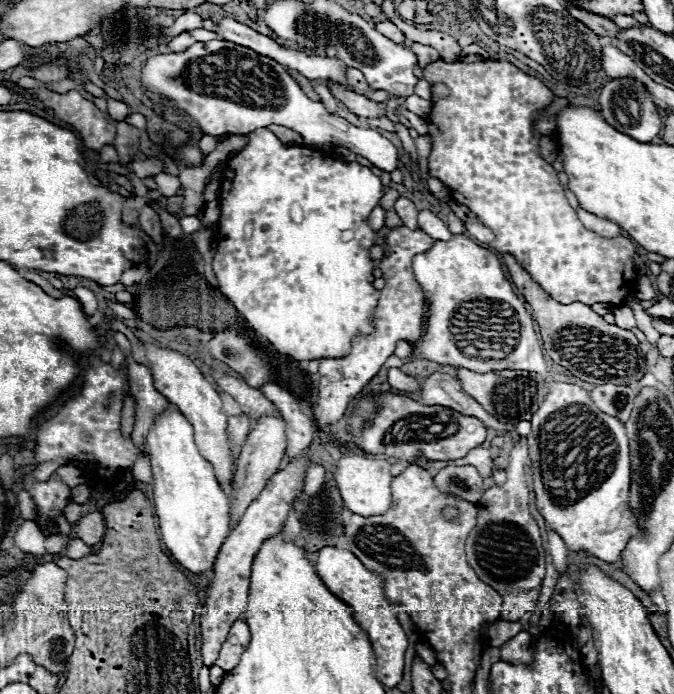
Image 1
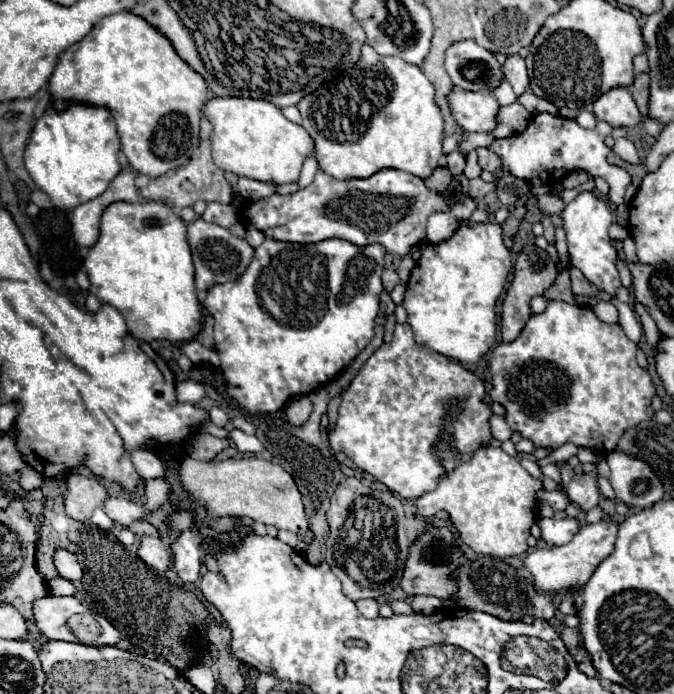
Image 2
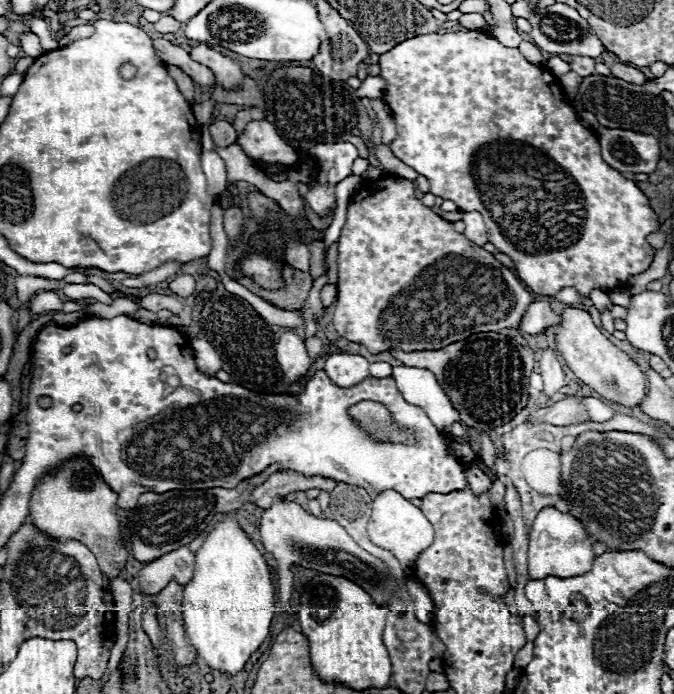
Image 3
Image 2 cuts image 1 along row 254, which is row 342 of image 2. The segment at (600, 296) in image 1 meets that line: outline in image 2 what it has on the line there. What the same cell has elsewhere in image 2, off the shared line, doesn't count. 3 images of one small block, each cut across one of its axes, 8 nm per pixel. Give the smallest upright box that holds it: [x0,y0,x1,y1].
[490,300,656,452]

